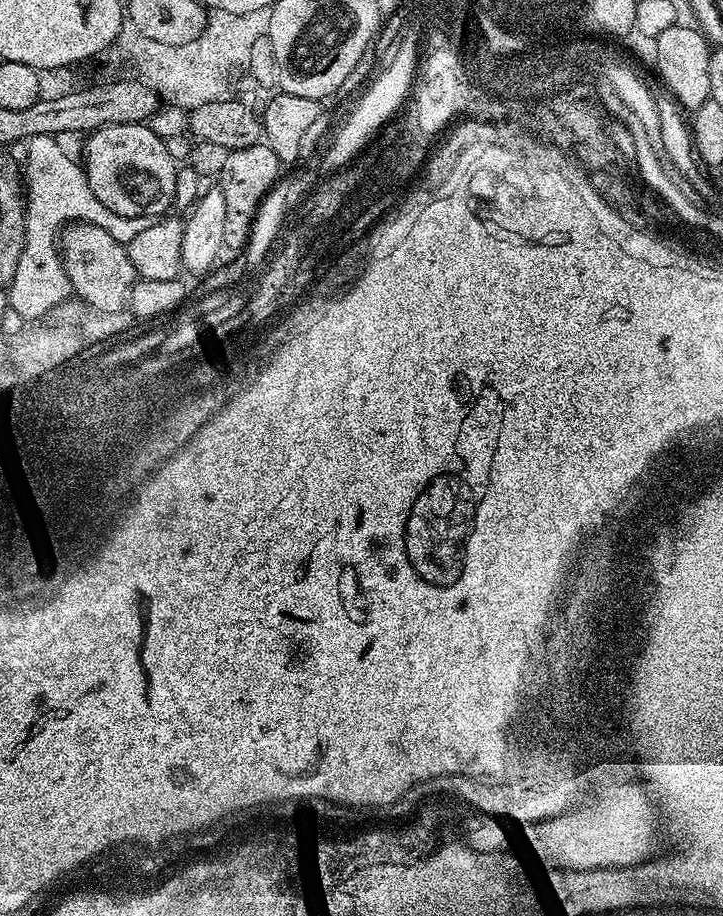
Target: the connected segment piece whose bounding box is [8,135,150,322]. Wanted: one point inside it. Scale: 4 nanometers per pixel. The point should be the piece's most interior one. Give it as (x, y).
(58, 193)

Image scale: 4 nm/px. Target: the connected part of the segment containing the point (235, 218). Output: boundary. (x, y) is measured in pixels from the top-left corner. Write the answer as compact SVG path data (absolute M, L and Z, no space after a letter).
M263 142L246 146L242 150L228 152L225 157L224 165L220 168L220 180L218 180L222 198L226 198L224 248L227 251L239 253L252 235L252 225L261 204L281 179L282 165L278 154L274 154L274 150L270 150L270 146Z

